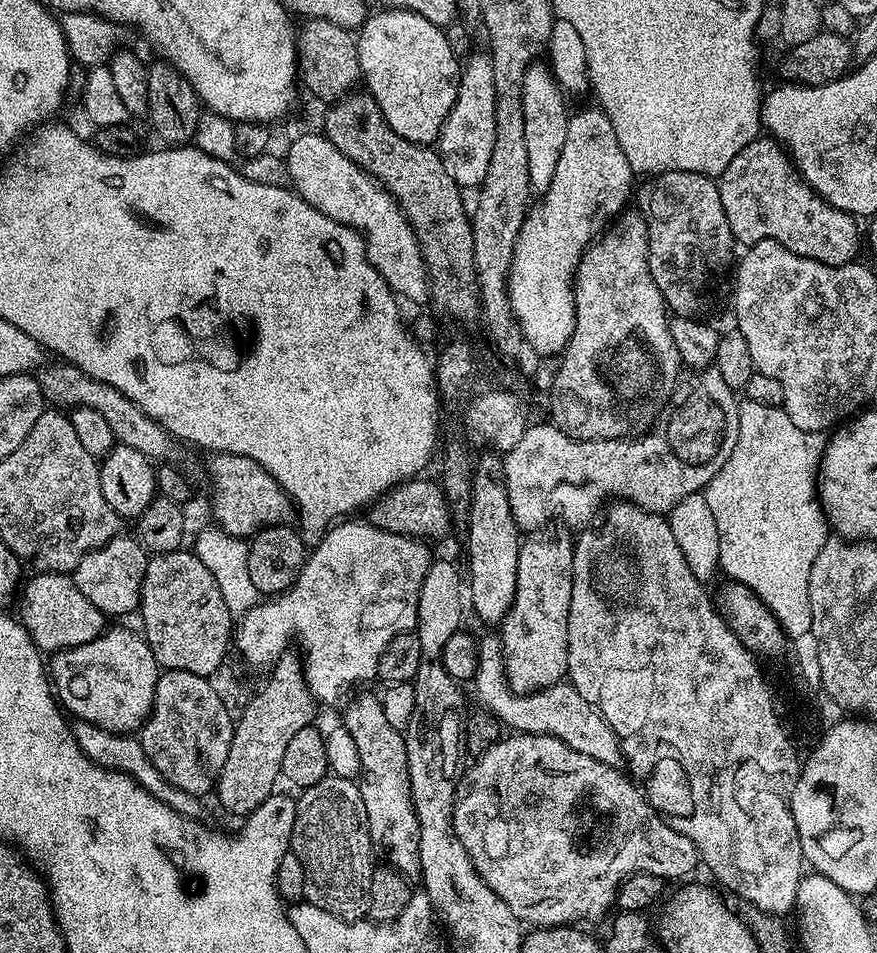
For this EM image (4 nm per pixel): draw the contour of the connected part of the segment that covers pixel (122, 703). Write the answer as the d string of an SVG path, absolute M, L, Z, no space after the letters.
M109 627L94 642L62 650L50 660L52 687L65 713L76 715L77 721L125 734L135 733L147 720L161 671L143 635L128 628Z

